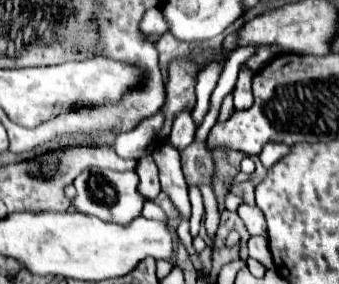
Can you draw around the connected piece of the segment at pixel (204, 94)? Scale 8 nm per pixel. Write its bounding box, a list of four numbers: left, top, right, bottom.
[193,63,223,129]

